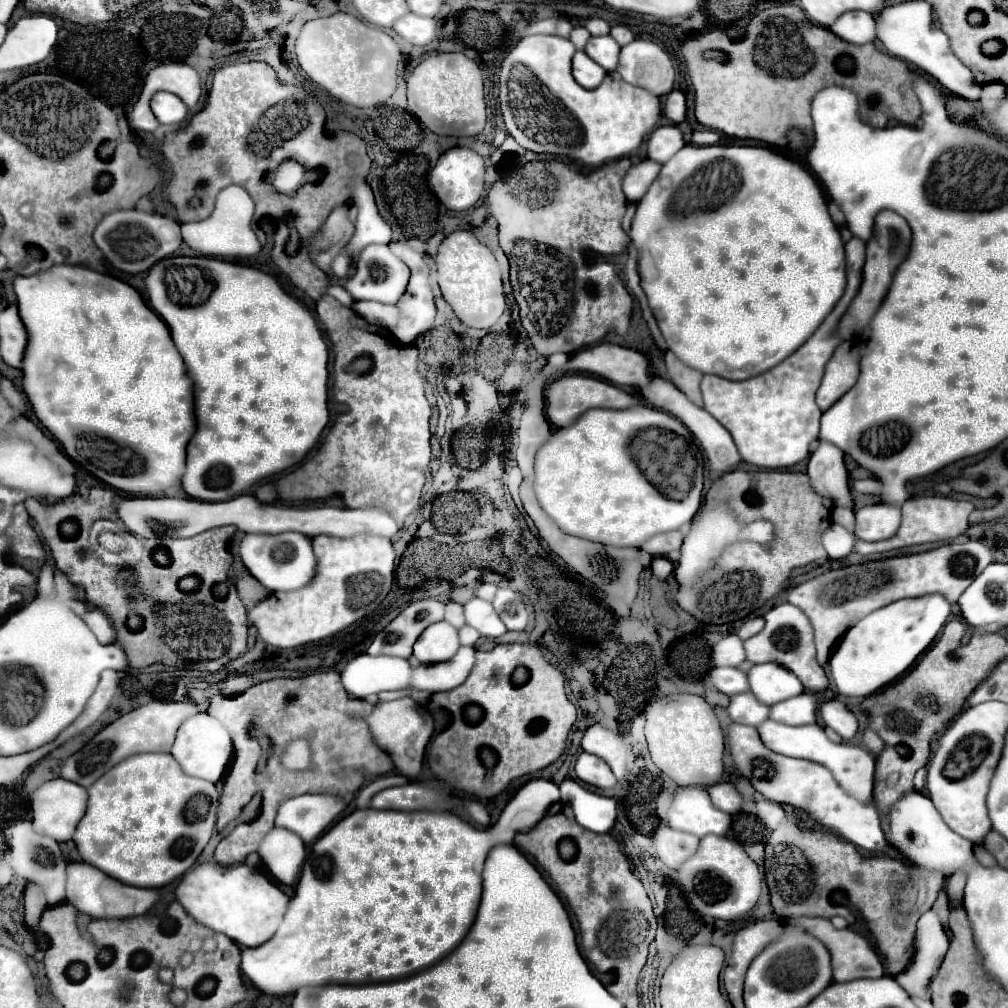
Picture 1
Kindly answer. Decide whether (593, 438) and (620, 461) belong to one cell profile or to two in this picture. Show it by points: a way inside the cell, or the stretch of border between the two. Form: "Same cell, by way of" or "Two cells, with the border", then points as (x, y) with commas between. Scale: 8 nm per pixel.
Same cell, by way of (603, 453)

